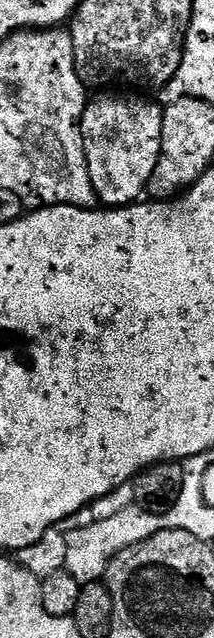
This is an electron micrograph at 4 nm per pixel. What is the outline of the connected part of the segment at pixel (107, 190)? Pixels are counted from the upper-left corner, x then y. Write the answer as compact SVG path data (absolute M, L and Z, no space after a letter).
M118 91L107 93L107 97L87 100L82 113L82 138L99 202L106 207L125 207L147 192L152 171L156 171L162 150L163 106L142 97L121 97Z

